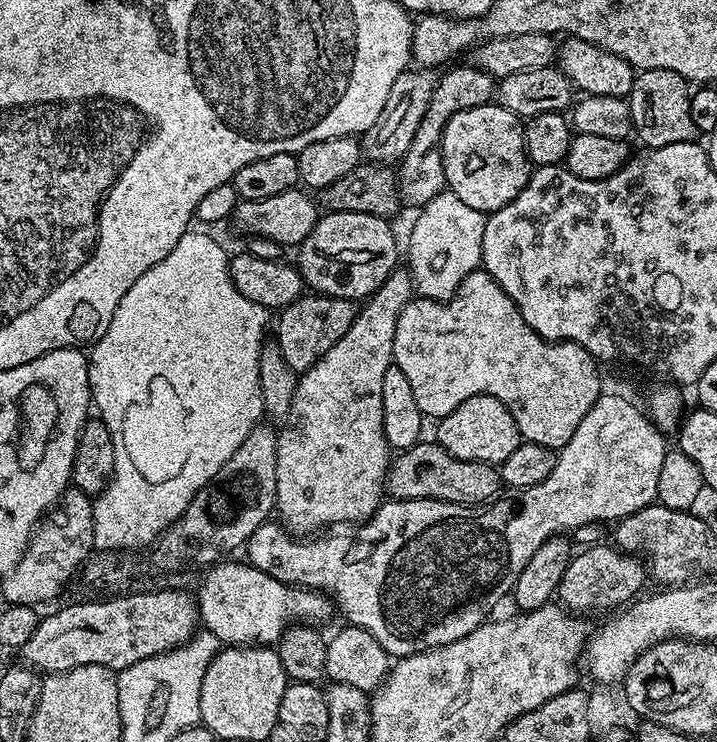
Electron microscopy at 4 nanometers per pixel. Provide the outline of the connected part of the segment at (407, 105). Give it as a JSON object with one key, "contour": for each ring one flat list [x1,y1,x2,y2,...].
{"contour":[[416,66,398,74,394,86,388,91,386,106,382,106,378,114,378,122,362,134,362,152,369,161,392,166,404,159,406,150,410,150,410,142,414,142,414,134,418,134,426,106,430,106,437,79,437,73,428,66]]}

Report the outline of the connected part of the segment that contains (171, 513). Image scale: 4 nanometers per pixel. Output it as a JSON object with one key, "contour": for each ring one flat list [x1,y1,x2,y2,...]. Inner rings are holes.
{"contour":[[189,230,185,232,182,238,178,238,178,246,174,246,174,250,170,250,170,254,166,254,166,258,162,262,158,262,154,266,150,266,150,270,146,270,146,274,142,274,142,278,138,278,138,282,134,282,134,286,130,286,130,290,126,290,126,294,122,297,122,302,118,302,118,310,114,310,114,318,110,318,110,330,106,330,106,334,102,334,96,343,91,345,90,359,88,362,88,381,92,387,92,402,99,419,103,420,105,426,110,430,112,441,114,442,114,474,112,481,104,488,99,496,95,497,92,513,94,514,94,542,96,548,100,550,120,550,118,548,144,548,156,543,156,539,169,528,169,526,179,520,180,515,186,510,186,506,190,506,190,502,198,494,198,490,202,490,214,479,218,474,218,470,222,470,222,466,226,466,226,462,230,462,230,454,234,454,234,450,238,450,238,446,242,446,242,441,246,439,246,434,250,434,250,430,254,430,256,424,261,423,262,417,265,415,264,399,260,393,260,347,266,343,264,331,270,328,270,312,269,309,263,308,260,304,255,304,246,298,246,294,242,294,238,290,238,286,234,286,231,280,231,270,229,268,229,253,224,253,224,248,212,236,207,236,204,232,195,232]]}

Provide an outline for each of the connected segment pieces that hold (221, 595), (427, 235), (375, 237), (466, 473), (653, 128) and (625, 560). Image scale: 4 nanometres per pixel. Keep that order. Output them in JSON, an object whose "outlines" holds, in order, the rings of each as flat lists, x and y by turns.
{"outlines":[[[217,562,207,569,204,581,200,584,200,592,195,593,198,620,207,631,213,632,224,646,272,646,279,641,280,635,293,624,320,626,323,620,334,616,334,601,331,596,310,588,294,588,290,584,278,582,278,578,270,578,270,574,262,574,254,565,228,564]],[[447,190,439,192,419,212,420,217,413,222,408,236,407,263,413,277,432,276,428,284,431,299,449,300,462,281,481,267,485,213,474,210,474,206,466,206,462,198]],[[324,212,319,217,314,226,314,230,310,230,310,234,300,243,298,251,300,252,294,257,295,263,298,265,301,276,304,279,305,285,313,293,321,296,333,296,334,298,342,298,343,300,350,300,353,302,363,302,377,292,382,286,382,282,386,282,388,275,392,273,392,269,397,267,398,260,396,260,396,236,392,233,392,228,387,219,383,216,375,216,374,214,350,214,349,212]],[[421,442,403,449,391,461,386,492,393,500,441,500,451,504,487,504,499,497,502,481,491,464,454,458,440,444]],[[670,70,641,71,632,81,632,90,628,93,628,105,632,115,632,130,635,139,640,139,645,149,658,146,674,146,674,142,693,142,698,133,694,126,694,118,690,118,690,84,678,74]],[[611,543,608,544,596,544,585,552,577,551,570,566,566,566,566,574,562,574,558,600,569,612,588,614,584,612,590,611,591,608,612,608,615,604,622,606,645,591,645,561,630,552,621,552]]]}

